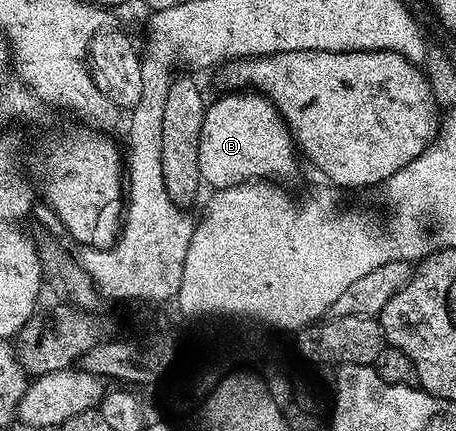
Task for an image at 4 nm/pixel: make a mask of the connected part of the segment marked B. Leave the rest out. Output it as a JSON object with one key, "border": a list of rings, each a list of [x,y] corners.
{"border":[[[231,90],[223,95],[227,96],[208,103],[205,122],[201,126],[201,146],[197,154],[200,181],[206,187],[208,184],[211,190],[218,190],[260,178],[270,178],[275,182],[289,179],[295,172],[297,145],[275,104],[254,90]]]}

